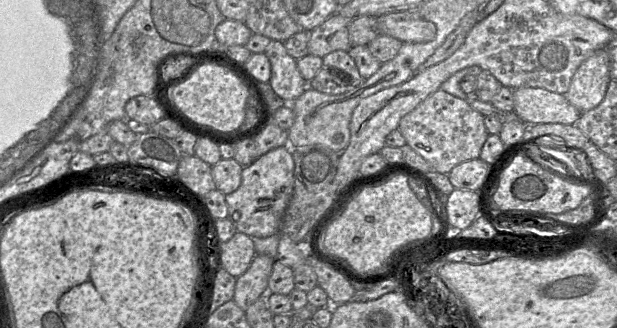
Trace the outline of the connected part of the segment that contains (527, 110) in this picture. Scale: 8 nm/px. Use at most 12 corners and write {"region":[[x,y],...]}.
{"region":[[512,90],[526,125],[576,125],[581,116],[562,94]]}

